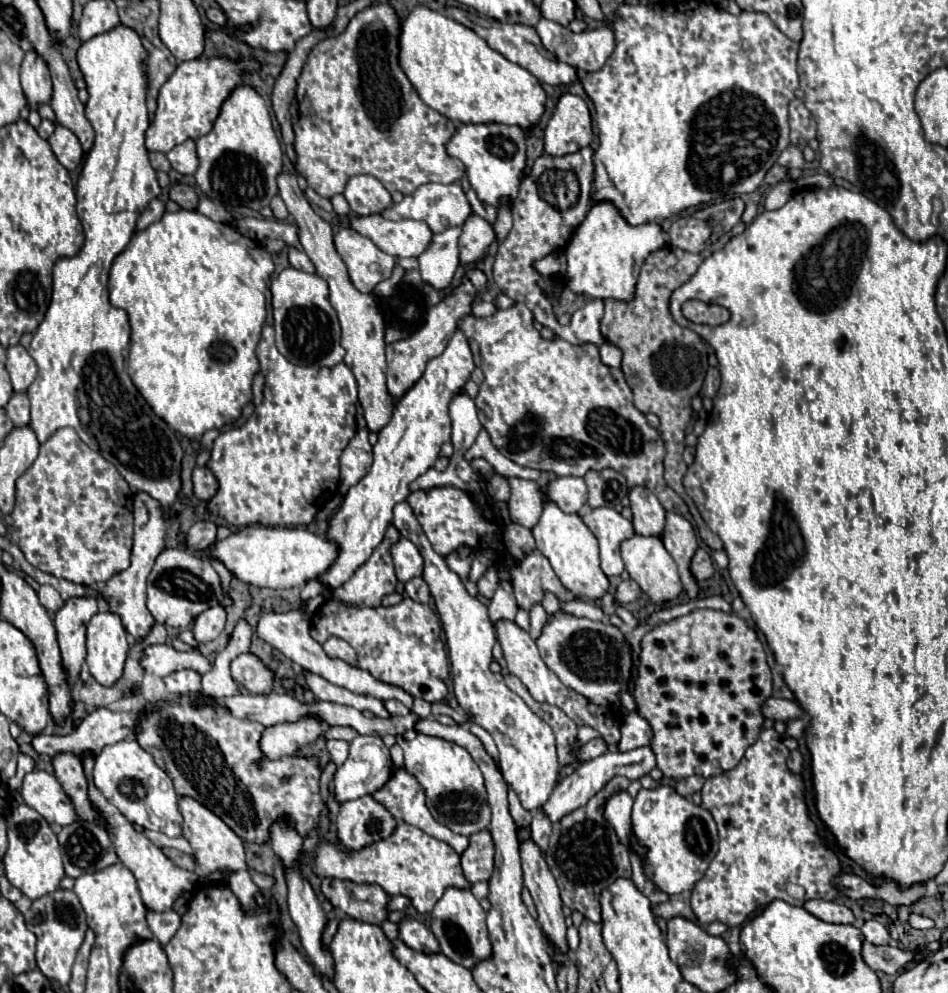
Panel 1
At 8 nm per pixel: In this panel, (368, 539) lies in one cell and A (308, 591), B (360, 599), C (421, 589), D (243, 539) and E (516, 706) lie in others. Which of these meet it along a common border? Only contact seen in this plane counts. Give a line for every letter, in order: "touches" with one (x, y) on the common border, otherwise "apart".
A: touches (323, 583)
B: touches (366, 559)
C: apart
D: touches (335, 558)
E: touches (393, 508)

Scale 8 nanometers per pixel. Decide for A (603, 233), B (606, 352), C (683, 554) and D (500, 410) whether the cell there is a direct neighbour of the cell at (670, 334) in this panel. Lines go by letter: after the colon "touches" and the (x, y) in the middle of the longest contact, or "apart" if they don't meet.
A: touches (635, 282)
B: touches (619, 349)
C: touches (694, 527)
D: touches (665, 478)

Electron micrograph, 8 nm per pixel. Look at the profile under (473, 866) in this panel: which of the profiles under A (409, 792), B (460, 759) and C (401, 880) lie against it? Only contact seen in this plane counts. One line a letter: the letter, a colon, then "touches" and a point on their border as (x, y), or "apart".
A: touches (466, 847)
B: touches (477, 831)
C: touches (462, 871)

